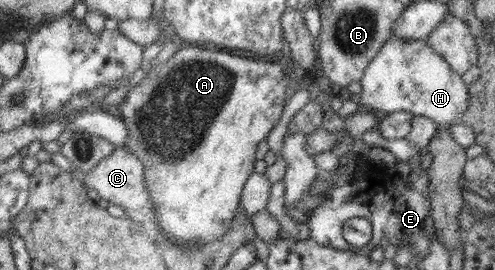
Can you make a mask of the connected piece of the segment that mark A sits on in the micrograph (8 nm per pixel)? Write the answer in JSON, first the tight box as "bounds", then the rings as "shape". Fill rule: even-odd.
{"bounds":[118,44,292,247],"shape":[[[179,44],[176,53],[160,63],[154,70],[150,71],[146,77],[128,91],[124,101],[118,104],[120,114],[118,117],[126,126],[126,145],[124,147],[135,154],[144,165],[144,182],[147,186],[151,201],[155,206],[155,213],[159,220],[161,231],[173,242],[181,247],[190,245],[201,245],[218,237],[221,237],[230,228],[230,221],[238,214],[241,192],[248,177],[254,171],[254,162],[257,160],[256,148],[267,139],[269,133],[277,125],[281,118],[282,110],[287,104],[287,88],[292,83],[288,74],[284,71],[284,63],[273,63],[271,60],[259,61],[242,56],[232,56],[225,49],[215,49],[214,47],[202,47],[187,44]]]}

